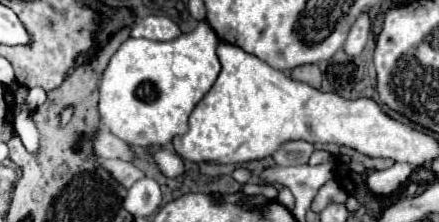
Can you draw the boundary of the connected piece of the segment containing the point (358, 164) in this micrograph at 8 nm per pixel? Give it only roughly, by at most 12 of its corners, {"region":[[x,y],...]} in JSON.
{"region":[[321,144],[335,156],[349,158],[353,172],[385,170],[393,160],[363,156],[357,150]]}

